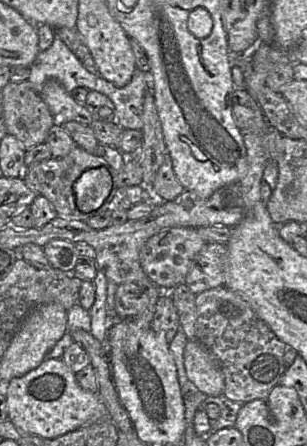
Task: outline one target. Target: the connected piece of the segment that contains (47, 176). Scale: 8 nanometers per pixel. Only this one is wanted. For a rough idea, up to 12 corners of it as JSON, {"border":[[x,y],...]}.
{"border":[[75,145],[62,158],[25,168],[28,188],[49,200],[58,217],[86,221],[107,211],[77,208],[73,185],[85,170],[107,165]]}

